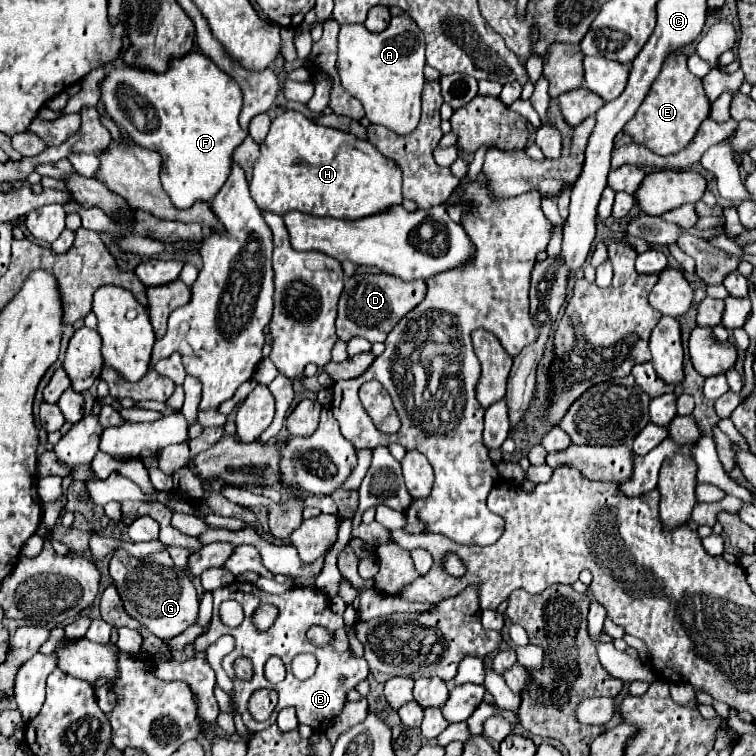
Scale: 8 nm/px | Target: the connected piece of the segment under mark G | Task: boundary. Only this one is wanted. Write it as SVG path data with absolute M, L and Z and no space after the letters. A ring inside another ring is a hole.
M117 548L109 562L109 574L119 590L127 614L139 624L147 626L155 636L171 640L197 622L199 600L195 586L187 572L173 564L169 552L155 552L145 558L135 558L123 548Z

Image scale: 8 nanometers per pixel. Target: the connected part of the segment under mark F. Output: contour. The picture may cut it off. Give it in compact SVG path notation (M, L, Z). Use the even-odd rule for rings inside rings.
M189 52L173 60L169 72L155 74L139 68L113 68L101 82L107 116L127 130L139 146L163 156L161 182L177 208L209 202L229 178L233 150L245 140L239 126L241 88L205 54ZM135 100L149 106L135 106Z

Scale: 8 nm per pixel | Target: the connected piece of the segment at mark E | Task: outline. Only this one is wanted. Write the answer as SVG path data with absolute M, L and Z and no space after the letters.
M677 50L665 58L659 76L651 84L651 90L641 102L635 116L625 124L623 134L631 136L635 144L645 146L659 156L677 154L689 146L701 122L709 118L709 110L711 110L711 102L705 96L701 78L689 72L687 54Z

